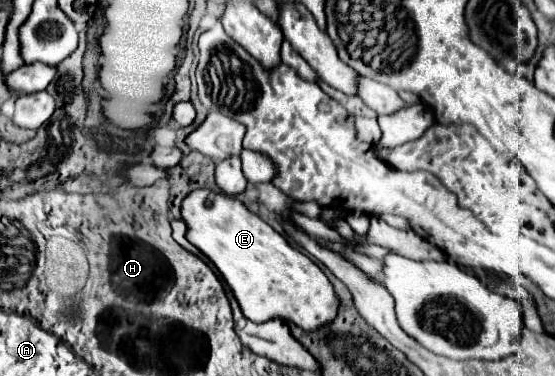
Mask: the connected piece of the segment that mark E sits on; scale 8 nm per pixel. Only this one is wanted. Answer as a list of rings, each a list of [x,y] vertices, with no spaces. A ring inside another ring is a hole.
[[[197,189],[183,199],[183,219],[189,225],[189,241],[197,245],[217,267],[217,271],[225,277],[231,287],[243,315],[253,323],[265,323],[269,319],[281,319],[295,323],[303,331],[311,333],[335,321],[339,309],[339,297],[327,279],[327,275],[301,251],[289,245],[287,237],[277,233],[269,223],[265,223],[259,215],[251,213],[237,197],[213,193],[209,189]]]

